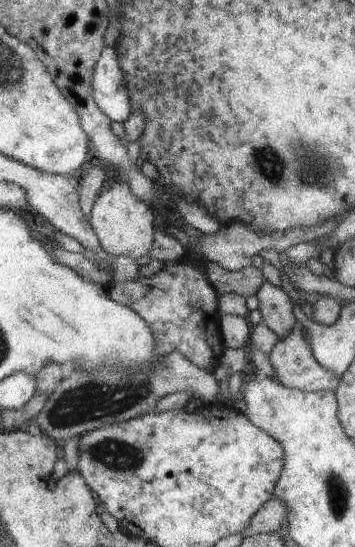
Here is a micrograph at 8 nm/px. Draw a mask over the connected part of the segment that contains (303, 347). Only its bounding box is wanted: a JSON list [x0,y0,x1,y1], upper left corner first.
[267,323,339,392]

